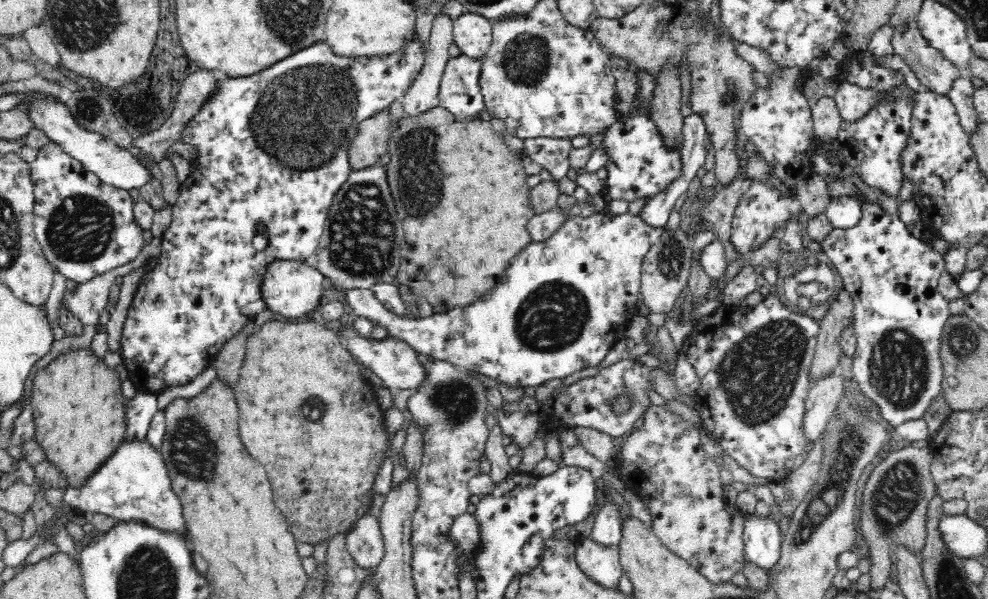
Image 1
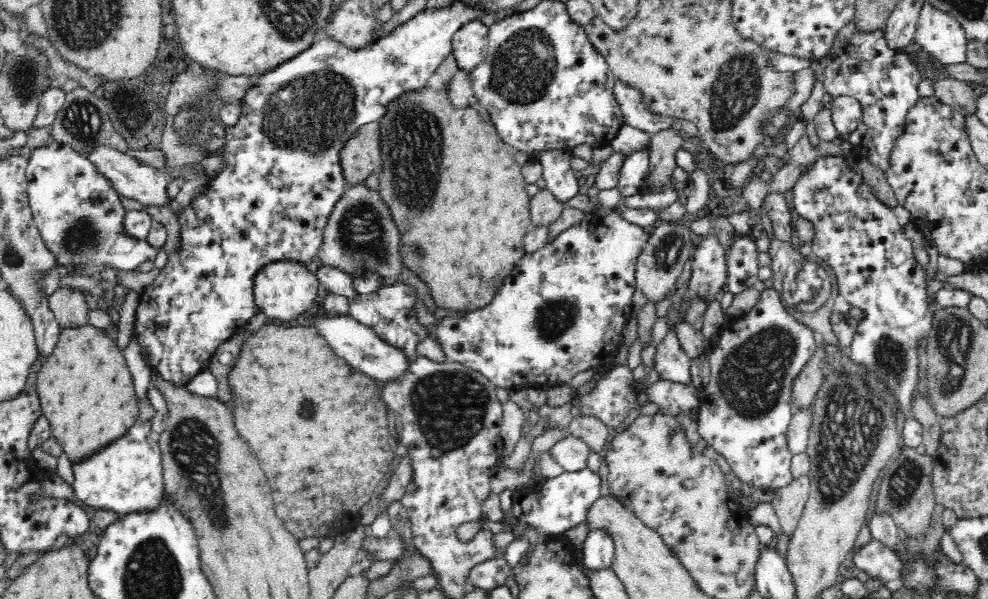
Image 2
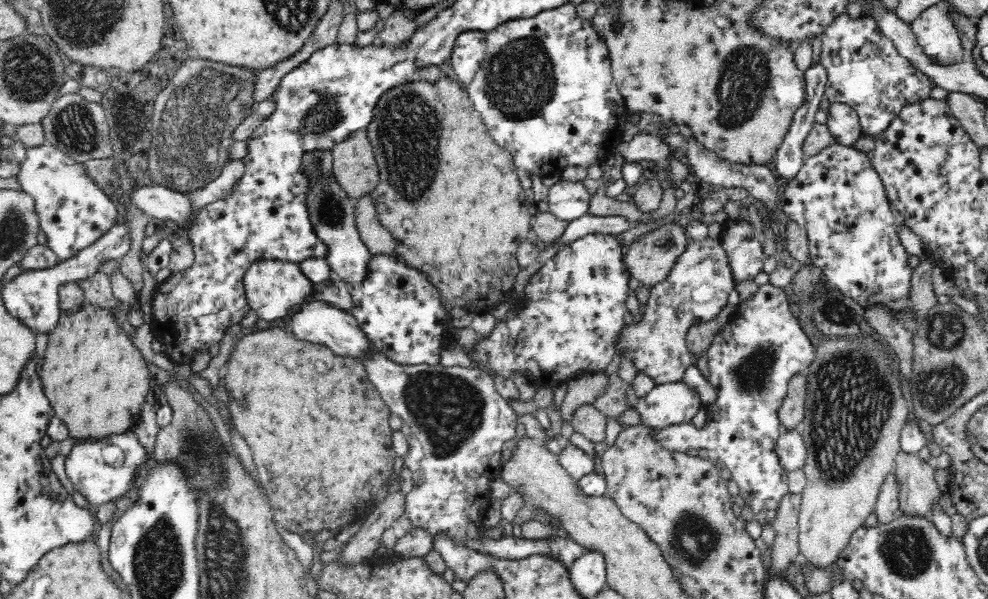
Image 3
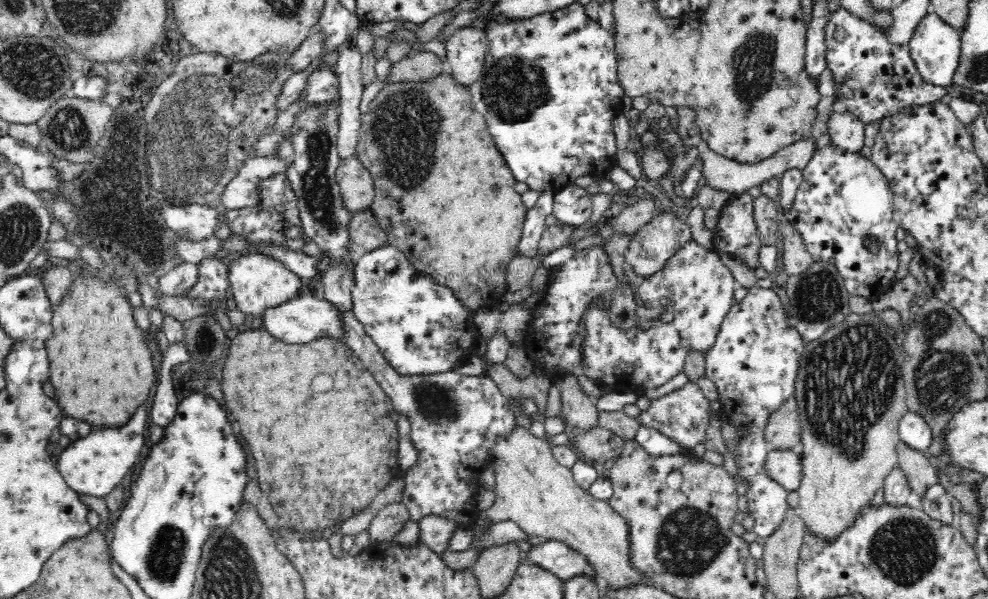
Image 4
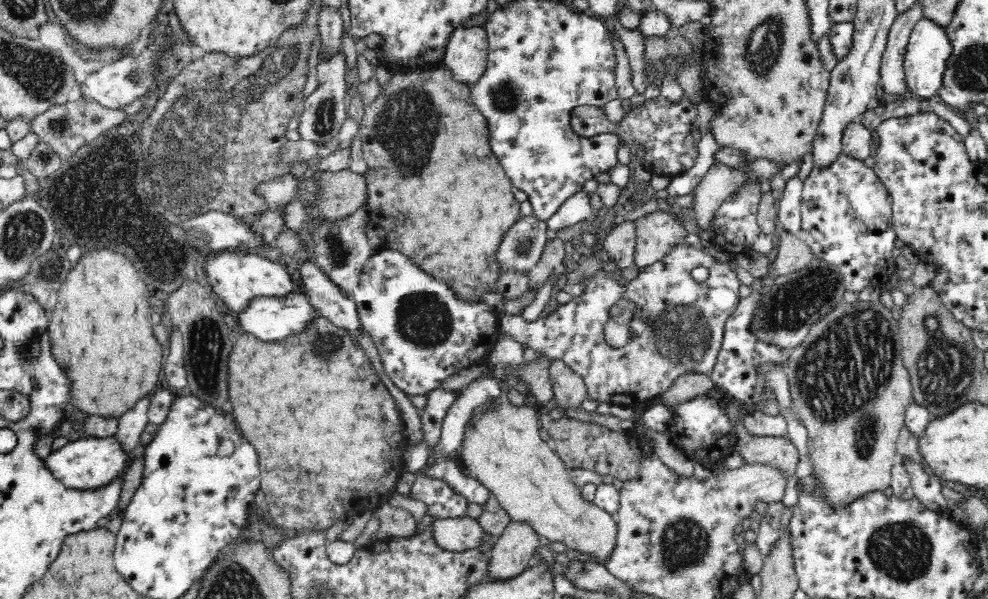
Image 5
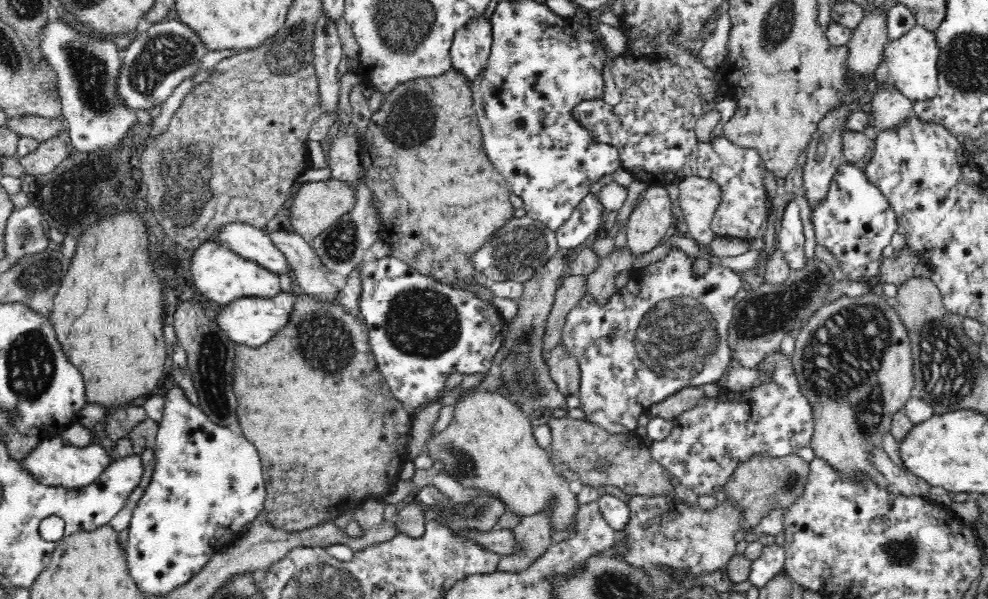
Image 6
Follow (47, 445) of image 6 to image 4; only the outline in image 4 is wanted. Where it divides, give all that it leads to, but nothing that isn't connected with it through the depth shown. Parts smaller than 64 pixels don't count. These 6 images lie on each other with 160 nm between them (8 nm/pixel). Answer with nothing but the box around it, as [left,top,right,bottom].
[56,403,146,498]

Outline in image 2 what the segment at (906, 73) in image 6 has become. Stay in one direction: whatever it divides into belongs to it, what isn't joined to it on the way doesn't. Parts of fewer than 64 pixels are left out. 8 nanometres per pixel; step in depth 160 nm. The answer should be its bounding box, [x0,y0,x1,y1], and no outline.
[913,2,968,65]

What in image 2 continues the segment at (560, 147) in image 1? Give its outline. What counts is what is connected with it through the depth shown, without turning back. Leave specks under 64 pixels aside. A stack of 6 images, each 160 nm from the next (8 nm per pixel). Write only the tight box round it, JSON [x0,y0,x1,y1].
[536,150,579,205]

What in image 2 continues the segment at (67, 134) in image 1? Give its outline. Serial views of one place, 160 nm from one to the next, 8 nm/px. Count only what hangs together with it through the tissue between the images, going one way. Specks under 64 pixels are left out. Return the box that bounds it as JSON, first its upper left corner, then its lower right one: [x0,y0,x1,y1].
[84,144,171,206]

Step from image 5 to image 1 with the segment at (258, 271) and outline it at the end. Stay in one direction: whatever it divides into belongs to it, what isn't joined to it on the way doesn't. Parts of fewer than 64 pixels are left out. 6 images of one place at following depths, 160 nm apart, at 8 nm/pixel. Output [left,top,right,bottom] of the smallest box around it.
[262,260,325,318]

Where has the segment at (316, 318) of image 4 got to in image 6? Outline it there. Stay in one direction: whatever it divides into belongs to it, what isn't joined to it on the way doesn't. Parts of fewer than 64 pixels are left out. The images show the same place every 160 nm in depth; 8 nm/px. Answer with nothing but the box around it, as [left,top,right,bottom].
[216,291,297,347]

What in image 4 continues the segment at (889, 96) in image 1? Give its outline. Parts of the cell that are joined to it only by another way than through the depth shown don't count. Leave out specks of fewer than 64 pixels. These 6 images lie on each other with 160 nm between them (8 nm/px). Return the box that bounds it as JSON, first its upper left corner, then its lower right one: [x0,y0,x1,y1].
[828,108,865,153]

